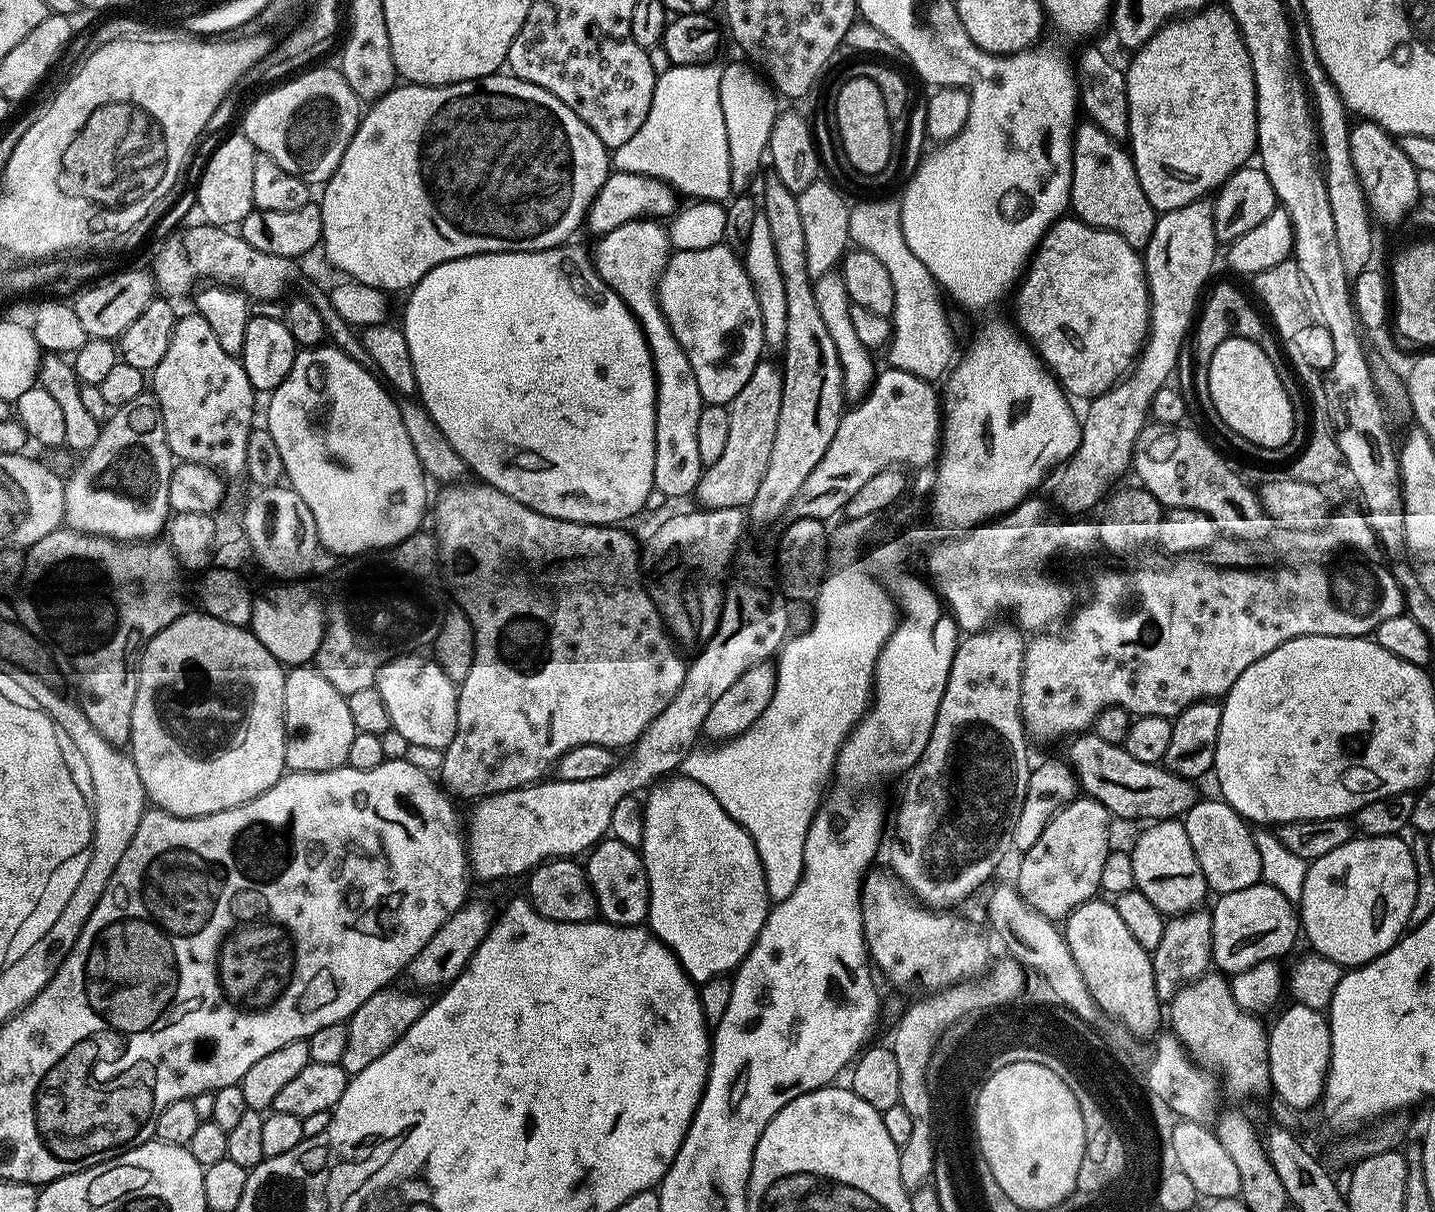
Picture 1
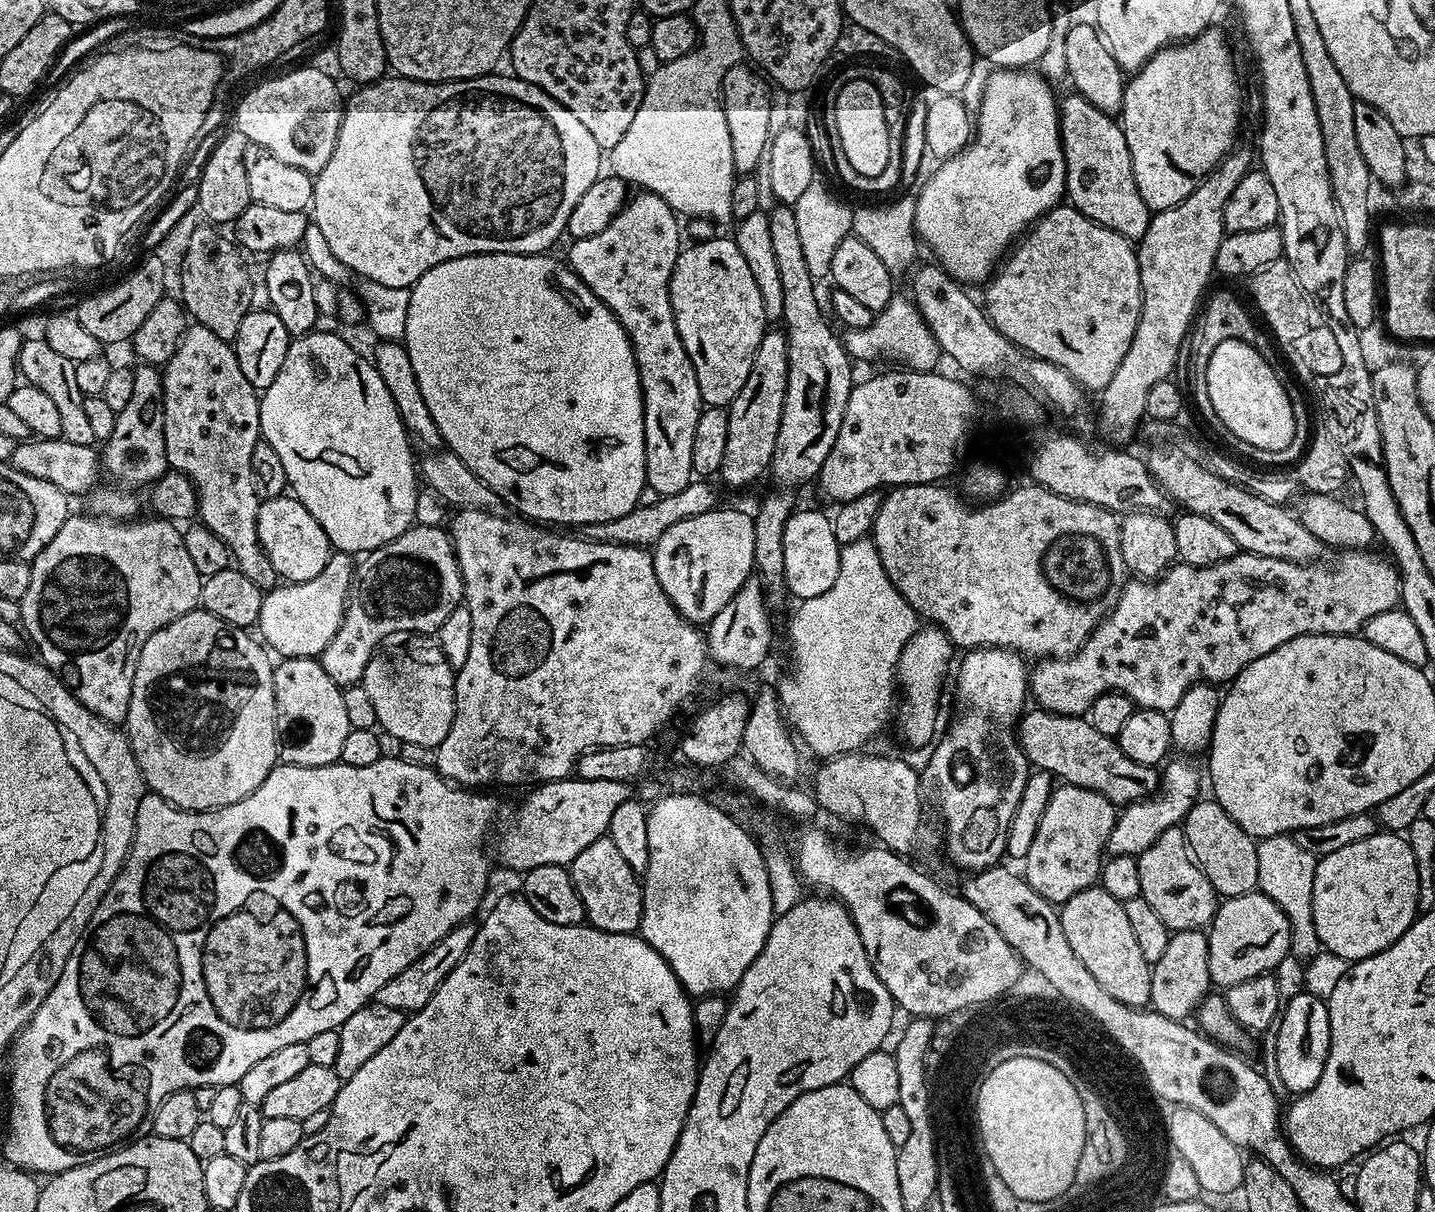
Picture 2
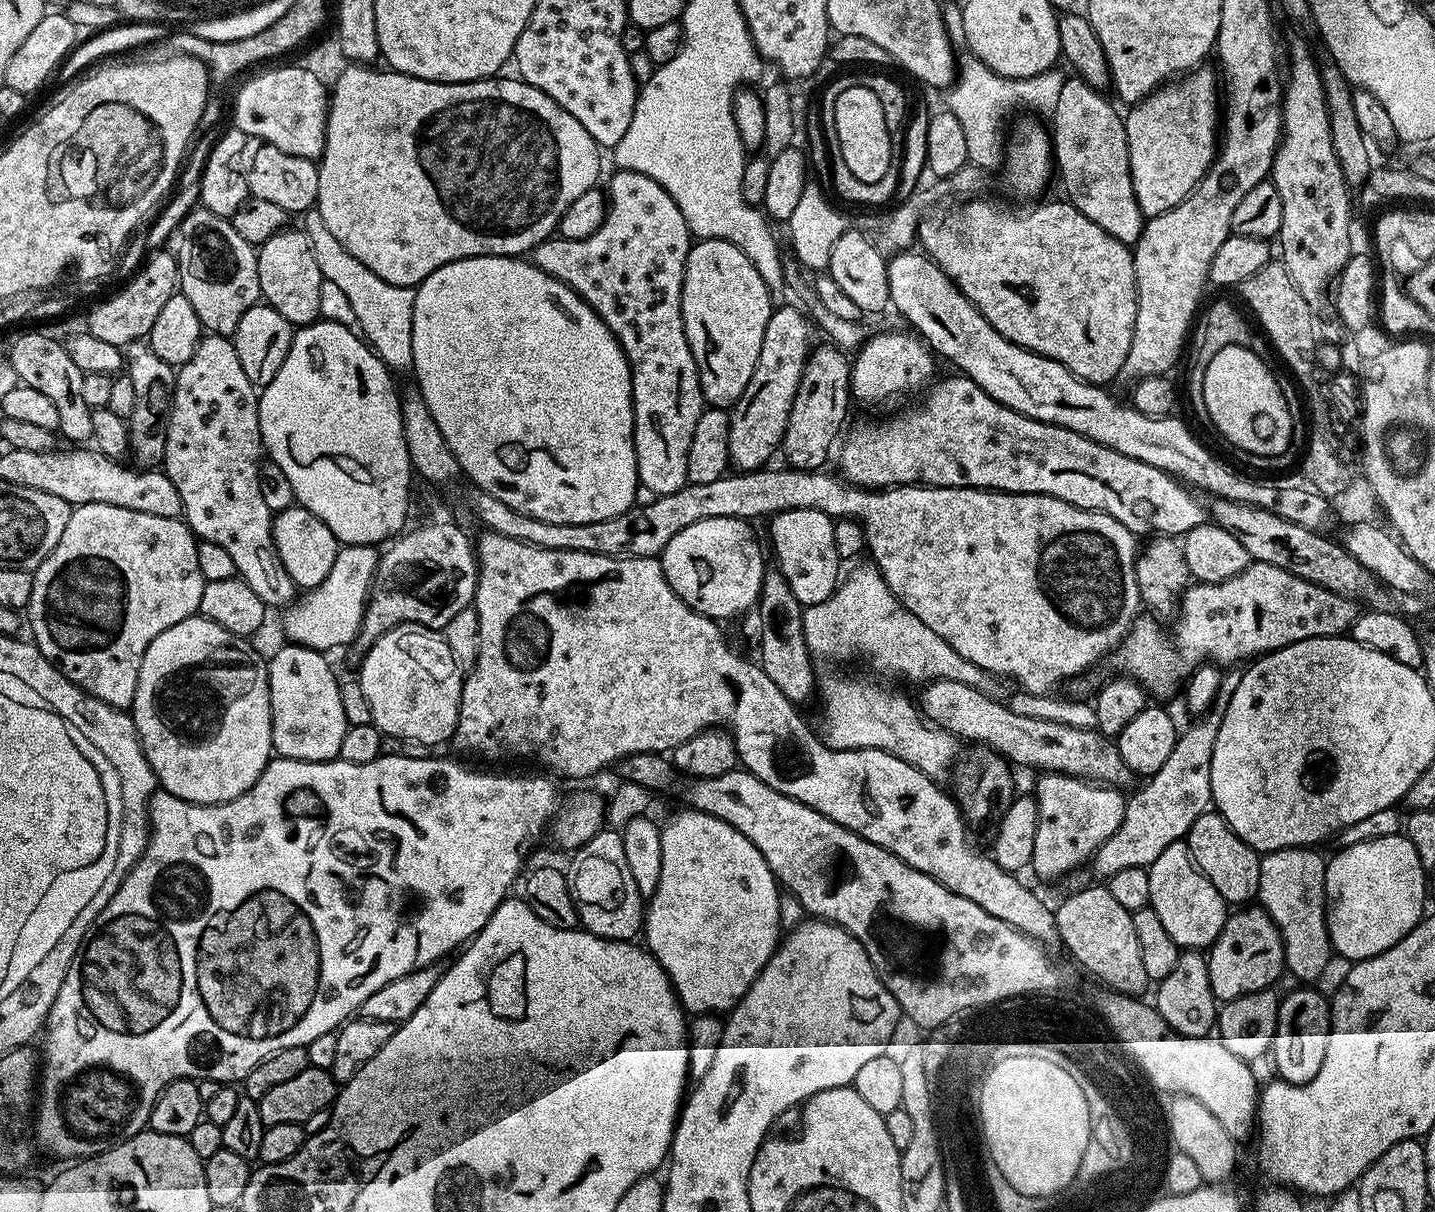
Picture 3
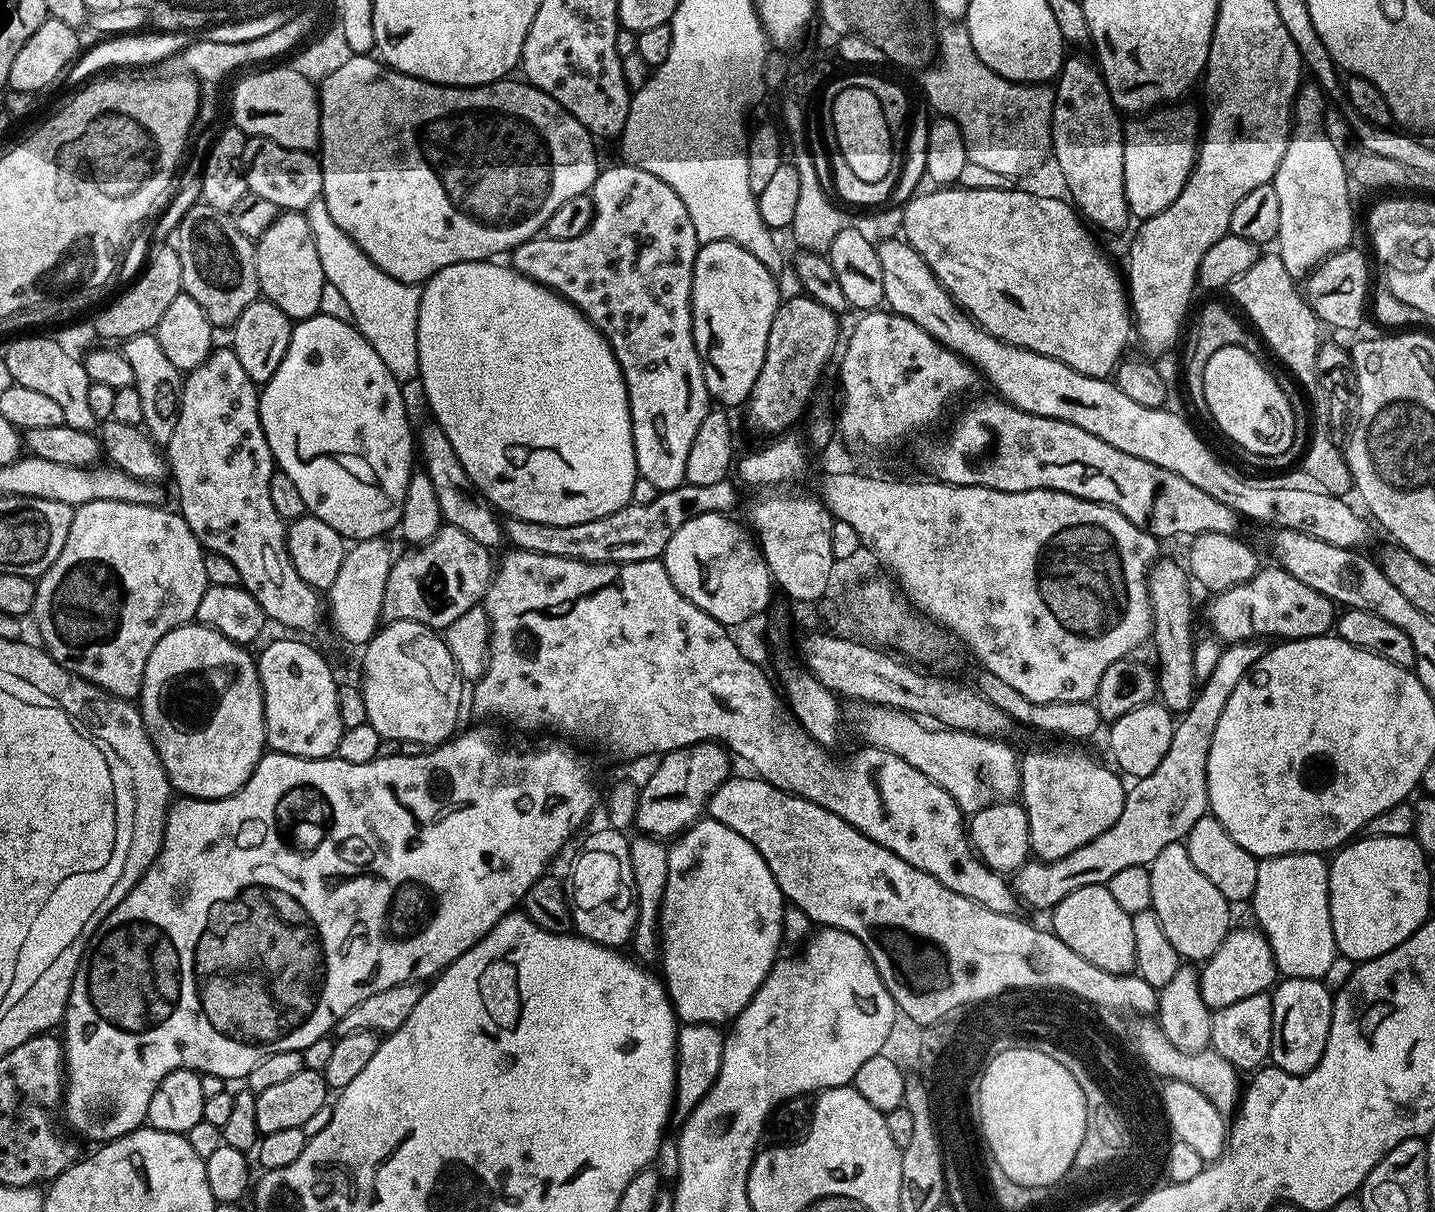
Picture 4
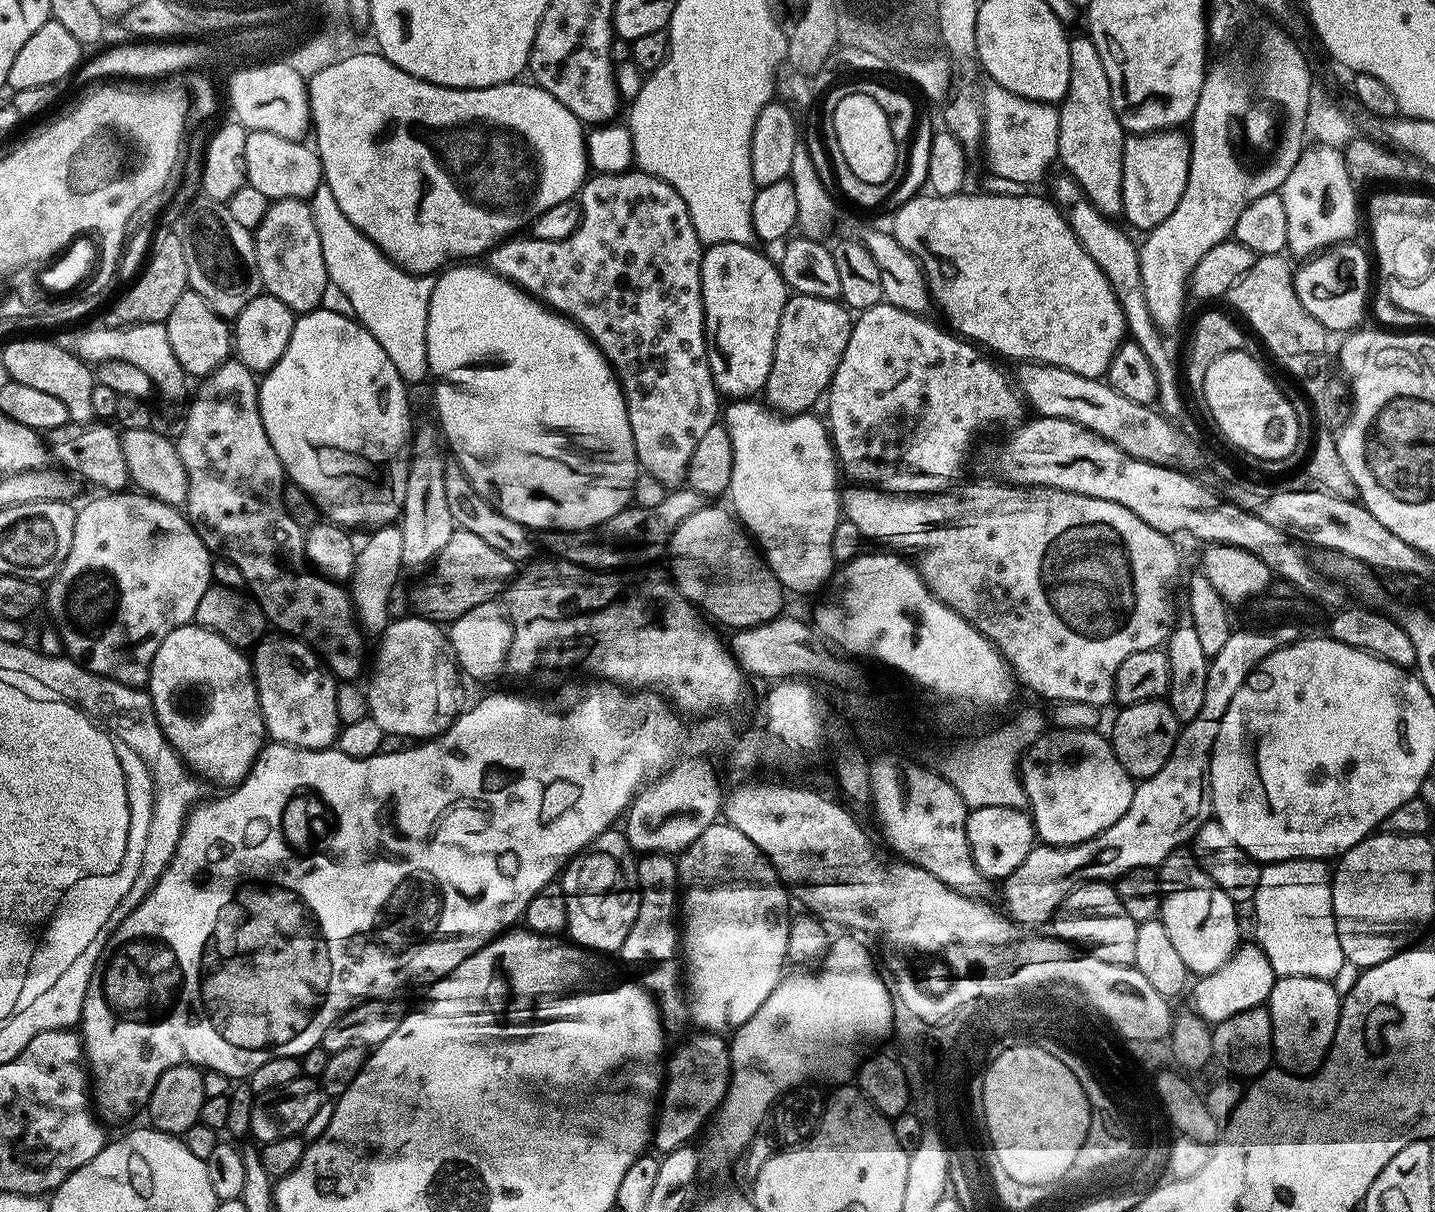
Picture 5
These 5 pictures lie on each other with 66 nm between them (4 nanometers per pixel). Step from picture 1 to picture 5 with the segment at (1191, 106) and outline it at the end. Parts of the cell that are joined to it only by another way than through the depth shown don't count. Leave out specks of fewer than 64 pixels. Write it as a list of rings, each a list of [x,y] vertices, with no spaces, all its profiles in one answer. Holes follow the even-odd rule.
[[[1155,130],[1128,134],[1124,137],[1124,149],[1122,150],[1122,206],[1124,207],[1123,219],[1128,219],[1136,228],[1146,230],[1158,221],[1162,221],[1172,212],[1178,204],[1184,186],[1188,181],[1188,159],[1192,153],[1190,140],[1180,130]]]

